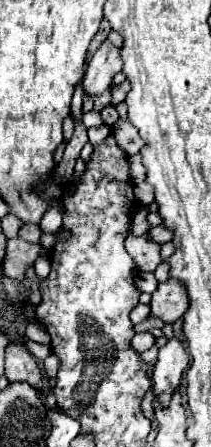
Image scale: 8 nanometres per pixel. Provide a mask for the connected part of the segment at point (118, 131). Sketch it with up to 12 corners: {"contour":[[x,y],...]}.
{"contour":[[119,119],[111,127],[117,145],[135,155],[143,147],[137,129]]}

